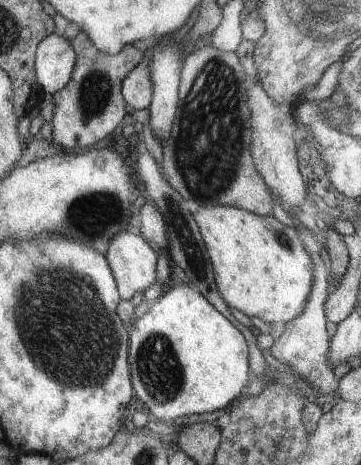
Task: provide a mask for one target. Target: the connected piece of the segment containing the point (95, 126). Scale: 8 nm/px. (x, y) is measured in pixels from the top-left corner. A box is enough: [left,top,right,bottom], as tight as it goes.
[51,31,144,152]

